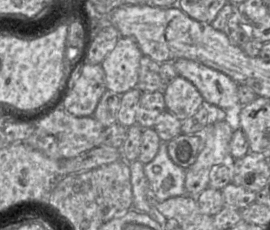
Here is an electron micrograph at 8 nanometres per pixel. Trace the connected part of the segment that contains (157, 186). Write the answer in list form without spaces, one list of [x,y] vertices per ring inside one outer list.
[[[161,141],[157,155],[144,165],[144,173],[152,190],[153,203],[186,194],[186,169],[171,160],[167,151],[167,142]]]

